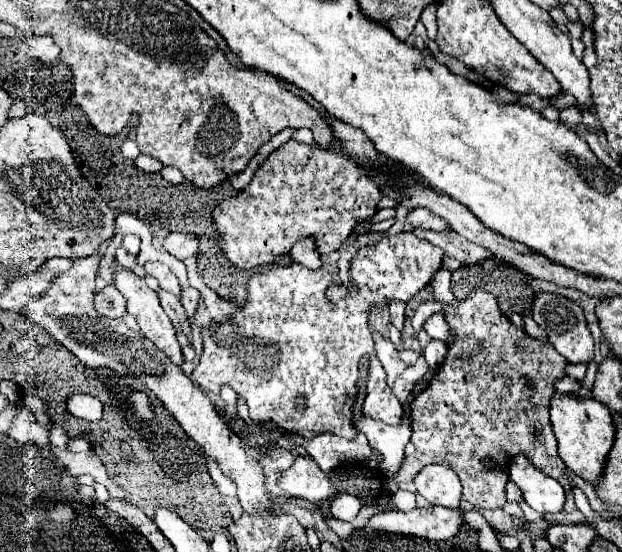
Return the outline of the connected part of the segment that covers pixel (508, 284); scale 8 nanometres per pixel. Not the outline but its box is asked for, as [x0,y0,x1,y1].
[451,257,535,315]

